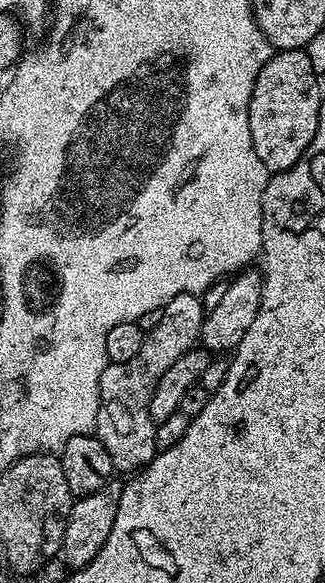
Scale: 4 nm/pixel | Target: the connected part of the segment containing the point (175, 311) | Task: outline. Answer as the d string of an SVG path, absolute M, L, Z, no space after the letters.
M183 292L162 306L158 326L145 332L142 347L130 362L109 362L100 375L100 409L95 436L110 454L110 462L117 473L139 473L157 454L156 426L150 414L150 398L158 386L158 378L182 358L182 354L197 347L206 315L204 301L195 292Z

